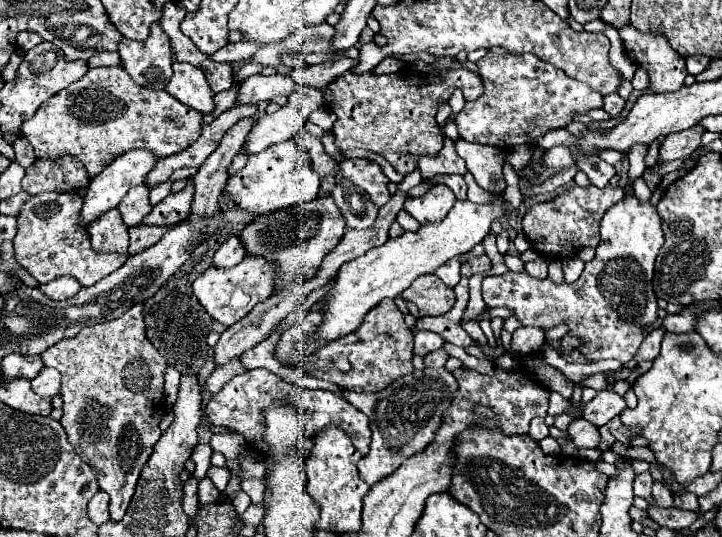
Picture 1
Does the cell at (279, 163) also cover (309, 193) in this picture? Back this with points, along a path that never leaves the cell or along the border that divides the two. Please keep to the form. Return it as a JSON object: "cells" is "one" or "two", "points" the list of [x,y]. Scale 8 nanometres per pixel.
{"cells":"one","points":[[278,177]]}

